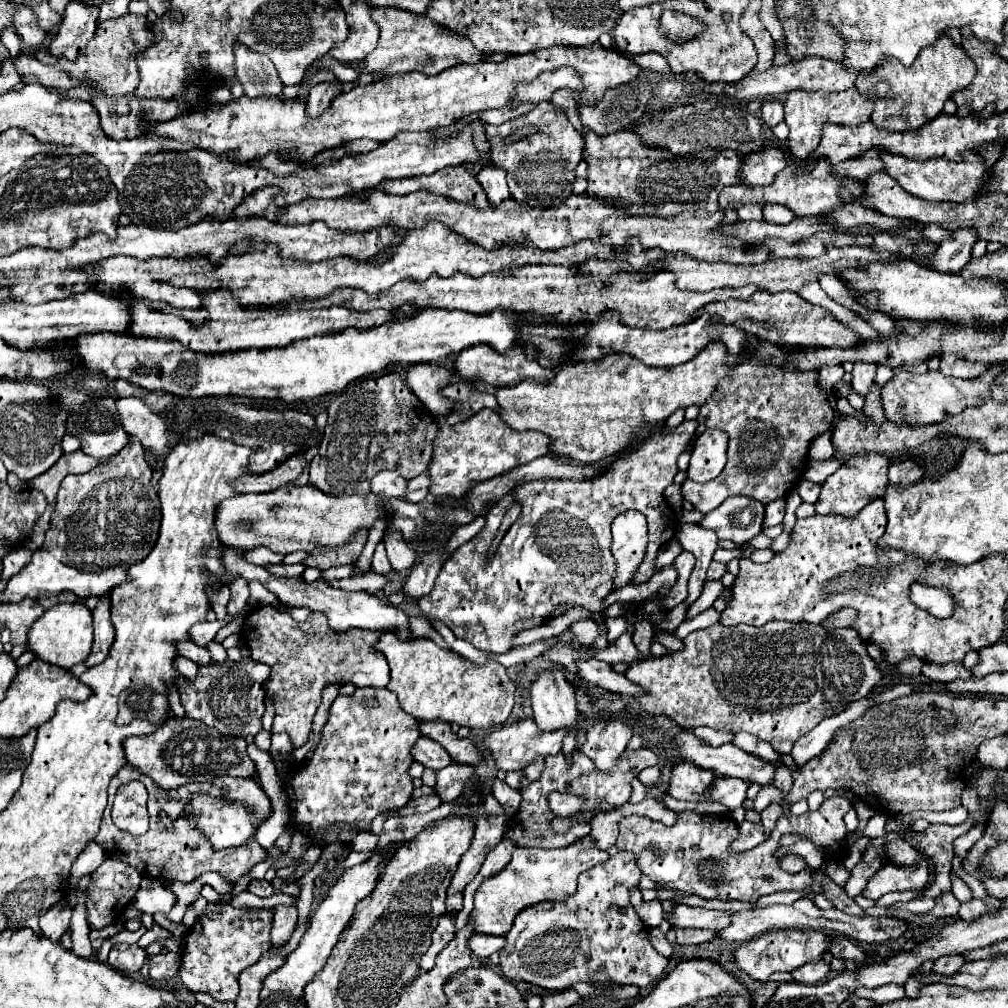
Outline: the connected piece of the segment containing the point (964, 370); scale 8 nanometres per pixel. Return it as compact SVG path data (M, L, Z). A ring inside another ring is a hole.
M941 359L939 371L943 375L951 375L951 377L961 377L961 379L973 379L979 377L983 371L987 371L985 363L975 363L969 359L955 359L953 363L949 363L947 359Z

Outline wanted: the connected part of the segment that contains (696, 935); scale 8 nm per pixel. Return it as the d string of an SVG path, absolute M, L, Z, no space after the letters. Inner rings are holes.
M693 929L693 931L677 931L677 943L679 945L699 945L699 943L711 941L713 937L715 937L713 931L699 931L699 929Z

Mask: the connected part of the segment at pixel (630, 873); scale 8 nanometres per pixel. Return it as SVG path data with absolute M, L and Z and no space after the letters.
M619 851L605 863L595 865L579 877L577 891L563 903L535 903L535 907L523 909L507 933L507 945L501 949L501 971L507 979L527 981L549 991L569 989L579 981L613 981L619 985L647 987L649 983L661 979L669 959L659 955L649 941L649 927L637 917L629 897L631 889L639 885L641 871L637 869L635 857L629 851Z

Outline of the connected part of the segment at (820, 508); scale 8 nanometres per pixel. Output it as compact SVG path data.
M867 453L867 455L855 455L849 457L821 487L819 501L815 503L815 511L819 515L841 515L853 519L865 505L869 505L875 499L883 499L887 489L887 467L889 461L885 455Z

